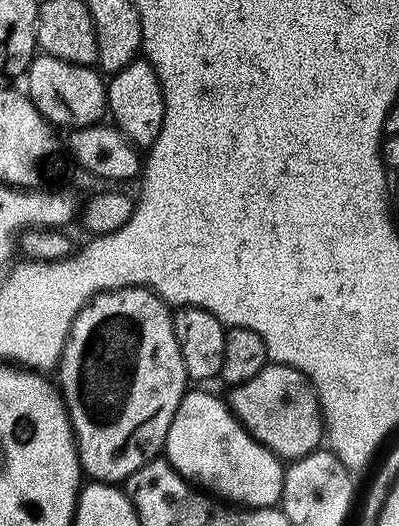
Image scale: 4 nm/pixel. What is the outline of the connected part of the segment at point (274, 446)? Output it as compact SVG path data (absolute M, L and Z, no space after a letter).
M270 362L256 378L233 385L229 392L228 403L234 417L275 456L289 462L319 451L324 440L322 408L303 372Z

